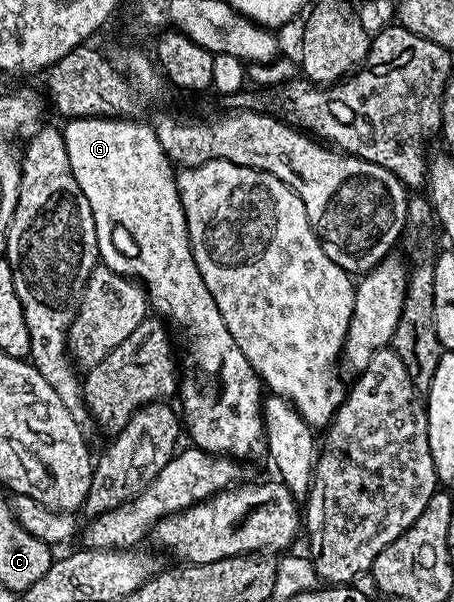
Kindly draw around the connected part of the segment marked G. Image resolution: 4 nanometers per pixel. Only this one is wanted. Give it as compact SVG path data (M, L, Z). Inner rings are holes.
M73 117L61 129L65 151L69 151L73 179L77 179L77 187L81 187L85 199L89 199L89 211L93 211L99 261L113 271L134 277L142 283L150 308L172 326L175 324L183 328L187 354L181 357L183 370L177 397L183 400L181 413L185 418L186 432L187 429L191 432L190 444L206 453L224 457L263 457L267 448L263 423L265 386L249 359L245 359L245 351L237 347L237 339L229 335L229 327L225 319L221 319L221 311L217 311L217 299L213 299L209 287L205 287L205 279L201 279L197 259L193 259L191 250L176 166L161 147L154 128L139 120L126 117Z

